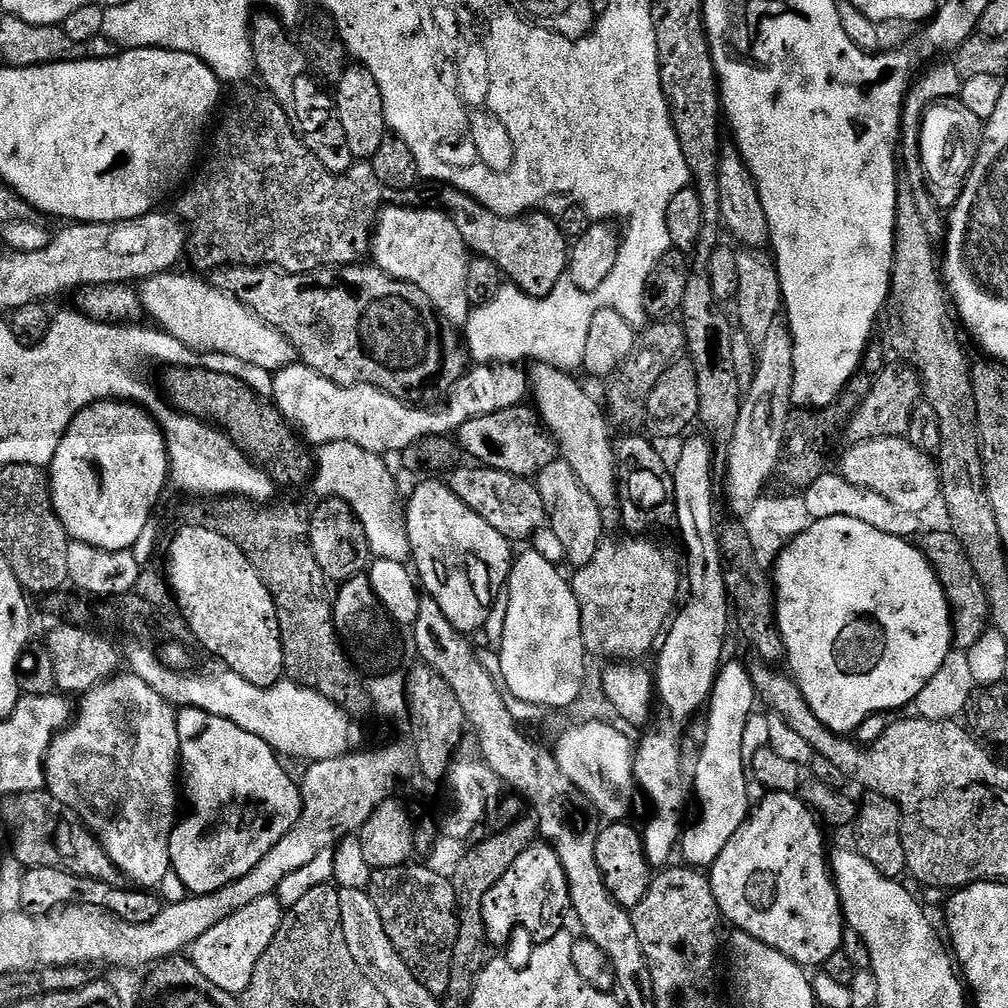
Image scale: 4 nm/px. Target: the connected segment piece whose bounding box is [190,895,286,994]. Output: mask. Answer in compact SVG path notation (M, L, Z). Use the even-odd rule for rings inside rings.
M275 895L259 899L258 902L235 912L192 943L190 945L192 964L198 966L198 970L202 970L203 976L210 978L210 982L214 982L218 990L243 994L246 986L250 986L250 978L254 978L254 966L258 966L270 942L274 942L285 919L285 909Z

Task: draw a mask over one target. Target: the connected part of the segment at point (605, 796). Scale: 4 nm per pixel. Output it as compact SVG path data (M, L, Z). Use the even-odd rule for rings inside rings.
M588 720L585 724L576 724L573 728L568 728L564 733L560 736L560 741L557 742L556 746L554 745L554 753L556 755L556 760L560 763L562 768L562 773L566 774L568 778L570 778L570 782L577 787L577 789L583 794L585 799L588 800L589 805L593 809L600 811L605 821L608 822L624 822L629 819L628 815L632 812L632 788L634 792L634 781L636 778L636 758L634 755L634 744L627 740L626 737L623 736L622 733L619 732L618 729L615 728L612 724L603 724L600 720Z

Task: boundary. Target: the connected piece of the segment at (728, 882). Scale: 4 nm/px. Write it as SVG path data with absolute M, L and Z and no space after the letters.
M774 792L765 795L760 805L749 811L748 819L726 842L726 850L710 867L710 879L714 898L720 907L721 917L742 931L780 951L793 962L803 966L824 964L832 955L841 951L846 929L840 895L832 880L830 856L824 853L824 836L817 817L799 800L790 794Z

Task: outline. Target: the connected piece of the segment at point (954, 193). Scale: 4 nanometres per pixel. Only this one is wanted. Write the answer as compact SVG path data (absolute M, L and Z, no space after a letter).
M959 102L931 104L926 110L920 135L920 157L924 172L924 185L930 198L941 210L951 210L968 181L970 170L978 158L980 143L984 137L985 121L980 120Z

